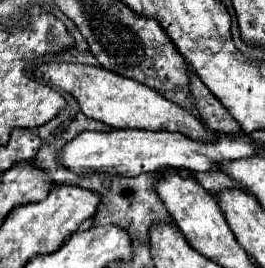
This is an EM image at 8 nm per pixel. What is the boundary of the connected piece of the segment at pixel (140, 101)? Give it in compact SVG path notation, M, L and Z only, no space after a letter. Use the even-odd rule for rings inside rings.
M45 62L37 66L37 72L41 78L55 86L69 92L81 106L81 112L93 120L99 120L111 128L143 128L143 130L169 130L169 132L181 132L189 138L203 138L203 140L215 140L215 134L207 130L207 126L187 112L185 108L171 104L167 98L163 98L153 88L119 76L111 70L87 66L87 64L73 64L73 62Z

